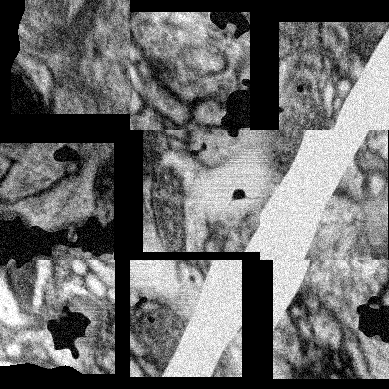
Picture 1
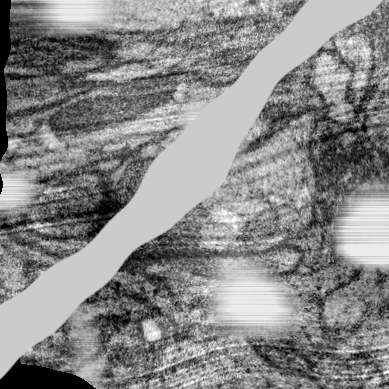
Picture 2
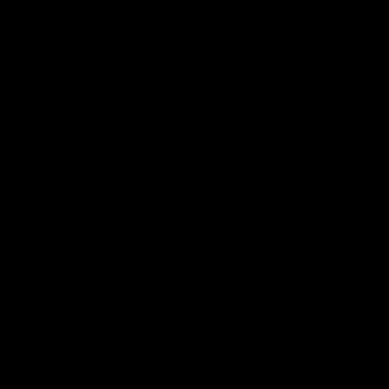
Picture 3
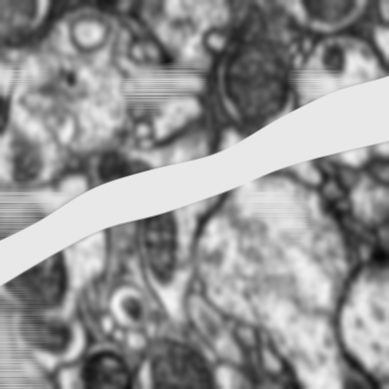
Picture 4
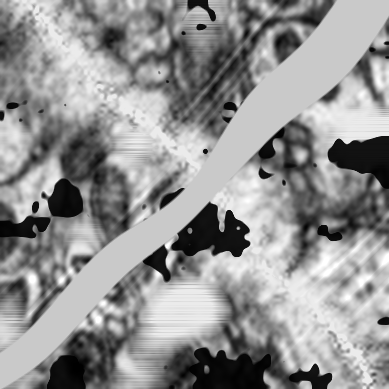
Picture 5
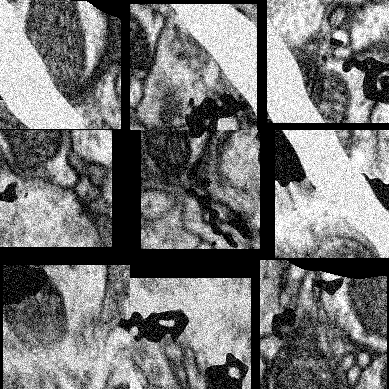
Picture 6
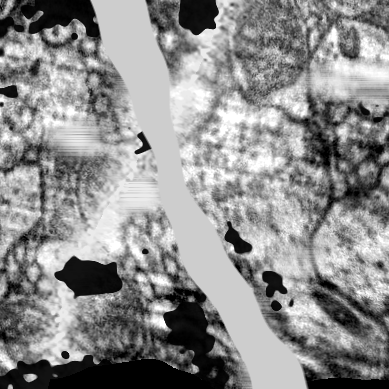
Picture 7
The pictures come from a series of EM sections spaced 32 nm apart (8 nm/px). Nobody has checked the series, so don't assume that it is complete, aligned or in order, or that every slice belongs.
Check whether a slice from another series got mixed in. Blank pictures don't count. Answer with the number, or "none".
2

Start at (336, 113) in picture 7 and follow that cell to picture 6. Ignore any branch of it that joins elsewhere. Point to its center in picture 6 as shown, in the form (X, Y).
(96, 174)

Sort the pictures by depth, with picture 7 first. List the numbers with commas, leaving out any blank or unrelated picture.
7, 4, 6, 5, 1

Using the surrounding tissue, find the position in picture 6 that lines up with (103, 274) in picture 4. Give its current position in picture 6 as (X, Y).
(100, 317)

